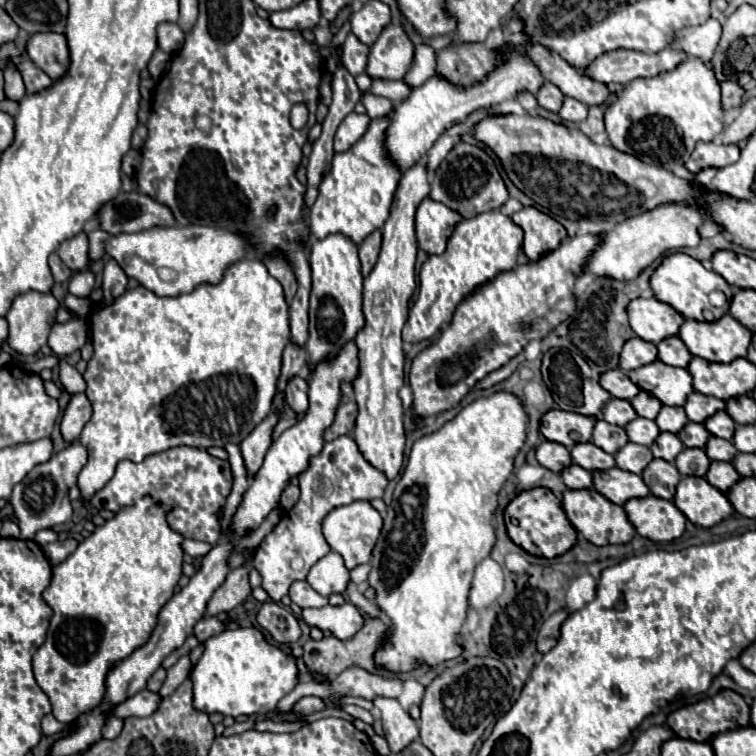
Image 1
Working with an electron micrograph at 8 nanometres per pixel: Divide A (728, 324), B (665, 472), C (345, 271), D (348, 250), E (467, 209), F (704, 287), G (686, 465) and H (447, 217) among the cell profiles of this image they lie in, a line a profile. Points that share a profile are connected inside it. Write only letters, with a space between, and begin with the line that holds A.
A
B
C D
E
F
G
H

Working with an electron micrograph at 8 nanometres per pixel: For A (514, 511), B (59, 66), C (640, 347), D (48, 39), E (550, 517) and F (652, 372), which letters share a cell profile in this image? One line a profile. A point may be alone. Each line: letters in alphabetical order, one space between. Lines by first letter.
A E
B D
C
F

